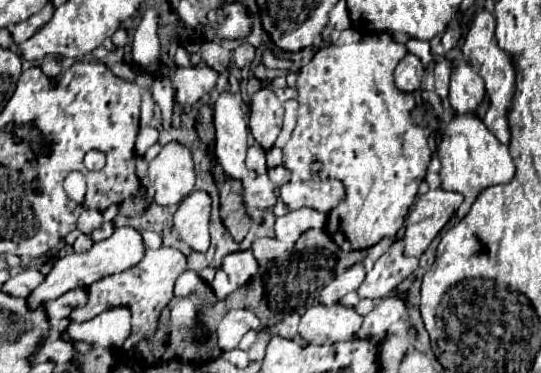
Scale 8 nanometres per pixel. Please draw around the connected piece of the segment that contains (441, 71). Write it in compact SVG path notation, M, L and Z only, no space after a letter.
M439 59L433 65L433 71L435 71L435 89L437 89L437 95L441 99L445 99L447 97L447 81L449 81L449 73L451 73L451 63L447 63L445 59Z

